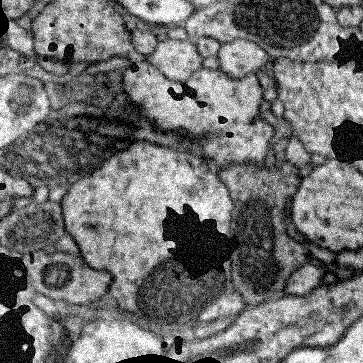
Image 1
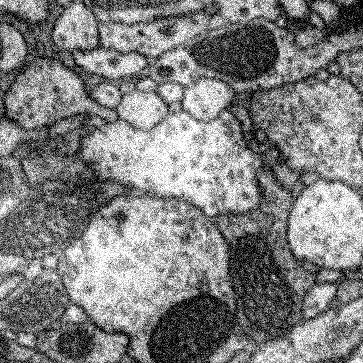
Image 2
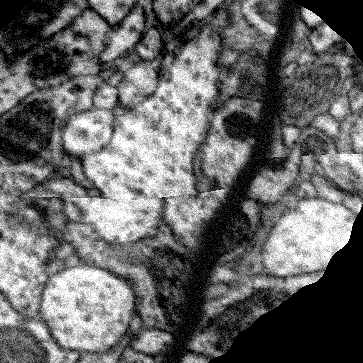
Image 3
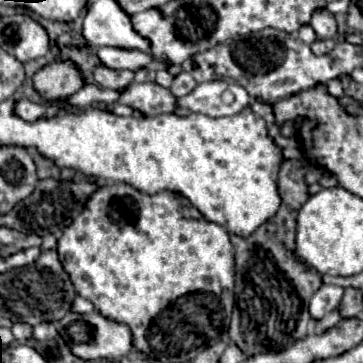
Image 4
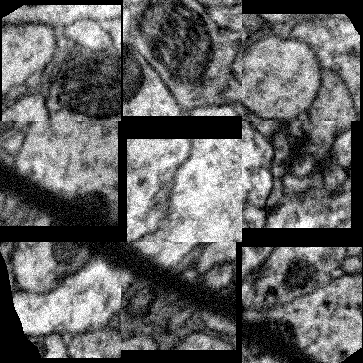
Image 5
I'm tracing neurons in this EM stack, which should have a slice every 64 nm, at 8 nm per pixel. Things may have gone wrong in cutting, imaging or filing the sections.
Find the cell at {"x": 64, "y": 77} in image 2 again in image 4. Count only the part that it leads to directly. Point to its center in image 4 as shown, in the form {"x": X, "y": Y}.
{"x": 60, "y": 80}

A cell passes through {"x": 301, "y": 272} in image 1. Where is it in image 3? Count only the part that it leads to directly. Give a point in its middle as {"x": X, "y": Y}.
{"x": 151, "y": 343}

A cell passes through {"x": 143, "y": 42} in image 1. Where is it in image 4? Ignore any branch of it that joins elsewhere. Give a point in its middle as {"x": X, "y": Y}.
{"x": 117, "y": 80}

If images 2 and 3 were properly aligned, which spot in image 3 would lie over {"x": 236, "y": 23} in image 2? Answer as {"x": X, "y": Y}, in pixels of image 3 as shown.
{"x": 2, "y": 114}

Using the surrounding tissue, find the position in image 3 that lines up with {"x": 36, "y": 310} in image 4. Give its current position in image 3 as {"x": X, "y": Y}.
{"x": 317, "y": 107}

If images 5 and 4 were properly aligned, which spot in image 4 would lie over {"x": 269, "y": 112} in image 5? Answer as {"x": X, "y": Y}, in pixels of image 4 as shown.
{"x": 312, "y": 207}

